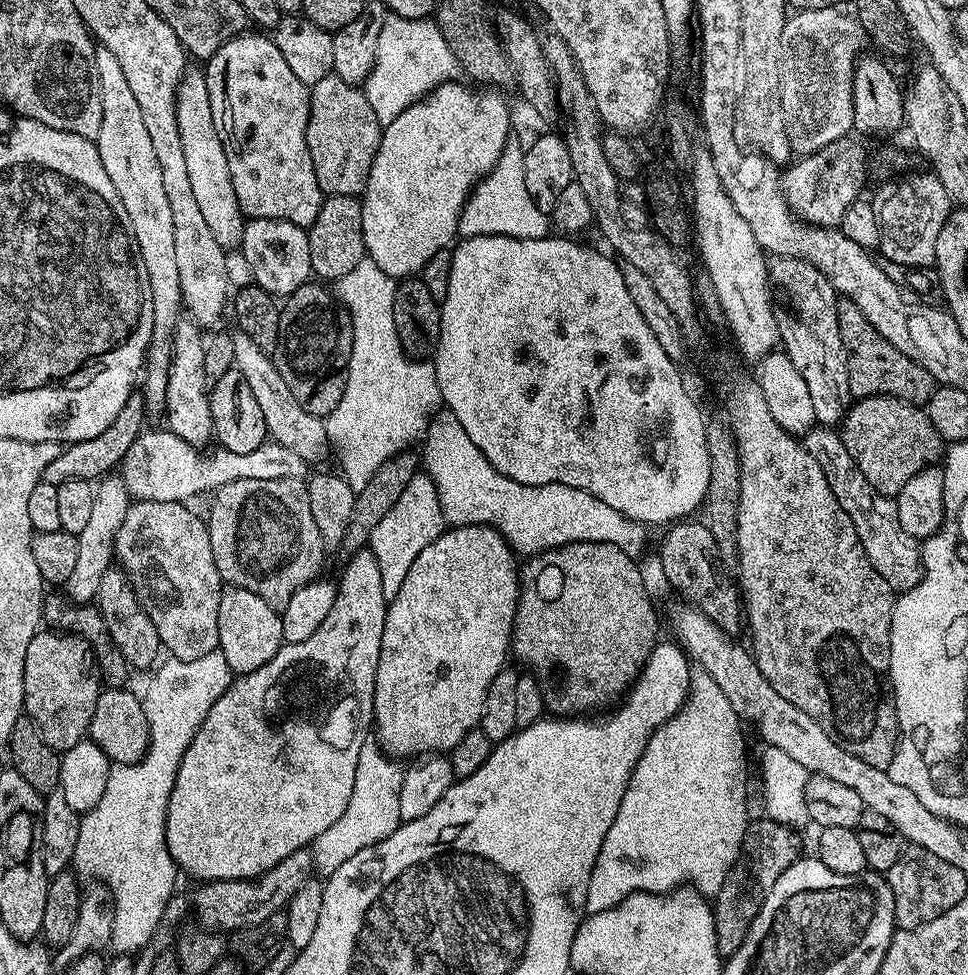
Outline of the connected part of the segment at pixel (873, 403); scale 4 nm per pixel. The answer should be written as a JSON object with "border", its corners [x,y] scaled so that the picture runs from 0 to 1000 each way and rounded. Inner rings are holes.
{"border":[[[928,406],[887,407],[875,419],[866,446],[897,496],[903,498],[907,507],[918,511],[925,511],[937,492],[955,480],[964,479],[977,464],[977,453],[969,441],[965,441],[965,433],[961,433],[958,422]]]}

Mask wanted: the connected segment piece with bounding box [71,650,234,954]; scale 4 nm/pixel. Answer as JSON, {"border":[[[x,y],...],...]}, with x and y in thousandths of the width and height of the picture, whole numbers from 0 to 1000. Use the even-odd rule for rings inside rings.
{"border":[[[226,667],[209,671],[209,675],[174,675],[170,681],[169,679],[170,677],[156,690],[157,698],[147,709],[149,734],[153,737],[154,756],[157,756],[153,760],[153,772],[140,784],[122,784],[113,791],[105,818],[92,833],[84,836],[83,863],[73,884],[80,899],[95,898],[91,901],[107,907],[116,915],[120,932],[114,968],[124,978],[144,977],[146,972],[158,967],[157,959],[165,952],[165,943],[168,942],[169,934],[174,931],[174,922],[178,919],[180,887],[173,870],[173,827],[177,810],[181,806],[182,792],[191,769],[217,731],[217,726],[240,703],[242,696],[238,683],[233,683],[233,675],[229,675]]]}

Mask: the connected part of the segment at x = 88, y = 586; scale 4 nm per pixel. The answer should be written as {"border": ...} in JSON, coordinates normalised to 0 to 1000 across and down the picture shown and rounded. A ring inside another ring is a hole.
{"border":[[[123,490],[104,491],[98,497],[98,502],[97,520],[93,523],[93,532],[90,533],[89,541],[81,550],[81,573],[68,600],[68,610],[77,621],[95,619],[100,614],[105,591],[117,582],[122,539],[126,539],[126,531],[130,529],[134,516],[128,493]]]}

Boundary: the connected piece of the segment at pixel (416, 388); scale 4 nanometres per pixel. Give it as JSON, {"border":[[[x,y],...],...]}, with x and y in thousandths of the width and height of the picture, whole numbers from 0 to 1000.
{"border":[[[379,265],[370,269],[370,273],[362,277],[362,281],[353,281],[353,285],[345,288],[345,303],[362,322],[366,351],[362,359],[353,412],[349,412],[341,426],[334,428],[334,433],[342,456],[351,458],[350,483],[368,506],[374,504],[397,474],[413,464],[423,463],[429,451],[430,454],[437,452],[442,438],[446,436],[446,430],[457,418],[449,372],[442,367],[423,365],[413,354],[411,338],[407,334],[409,292],[410,288],[399,281],[399,277],[390,273],[390,269]]]}

